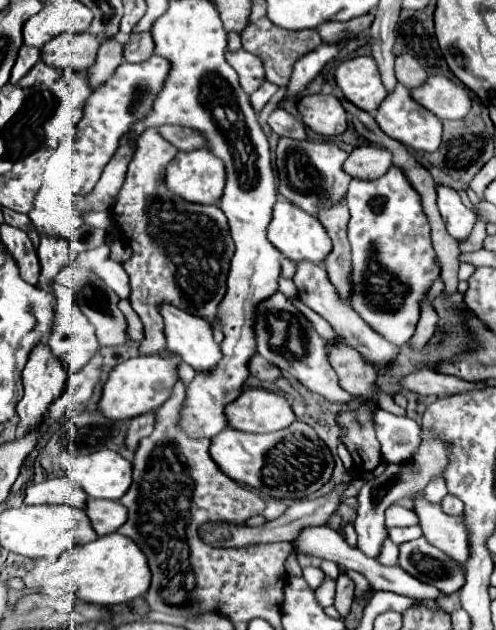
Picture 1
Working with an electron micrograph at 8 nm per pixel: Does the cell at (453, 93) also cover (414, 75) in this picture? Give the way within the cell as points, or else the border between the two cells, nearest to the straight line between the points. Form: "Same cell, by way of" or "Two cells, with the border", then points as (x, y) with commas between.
Two cells, with the border (411, 90), (422, 85), (429, 76)

